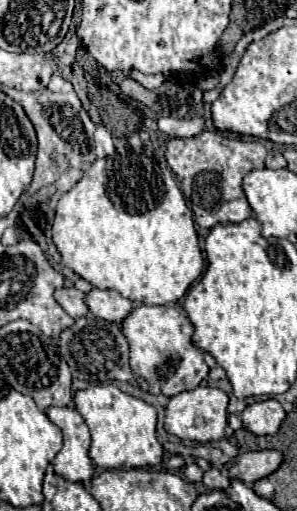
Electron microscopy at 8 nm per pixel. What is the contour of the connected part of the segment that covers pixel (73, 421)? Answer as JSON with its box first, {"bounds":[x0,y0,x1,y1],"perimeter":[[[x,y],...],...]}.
{"bounds":[47,406,95,482],"perimeter":[[[51,406],[47,410],[47,416],[63,432],[63,448],[53,460],[55,472],[69,482],[89,482],[93,478],[95,466],[87,454],[91,436],[85,420],[71,406]]]}

